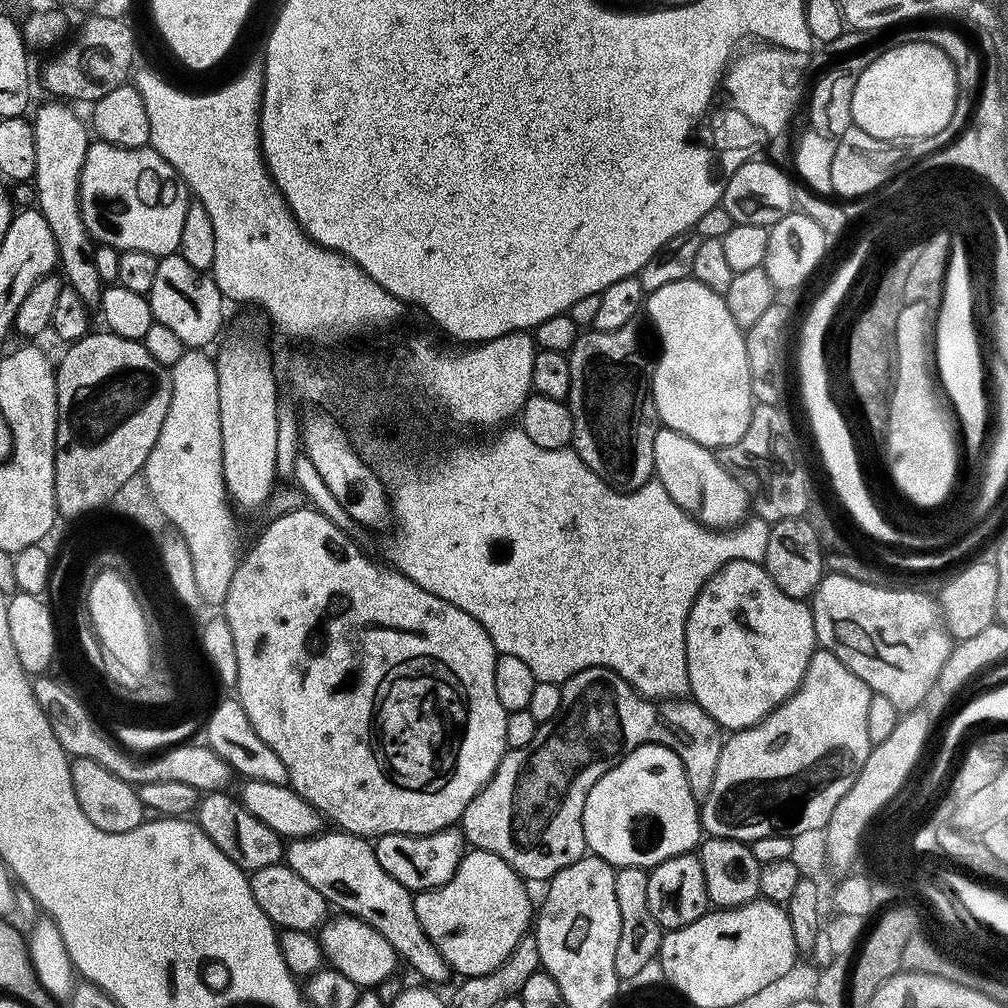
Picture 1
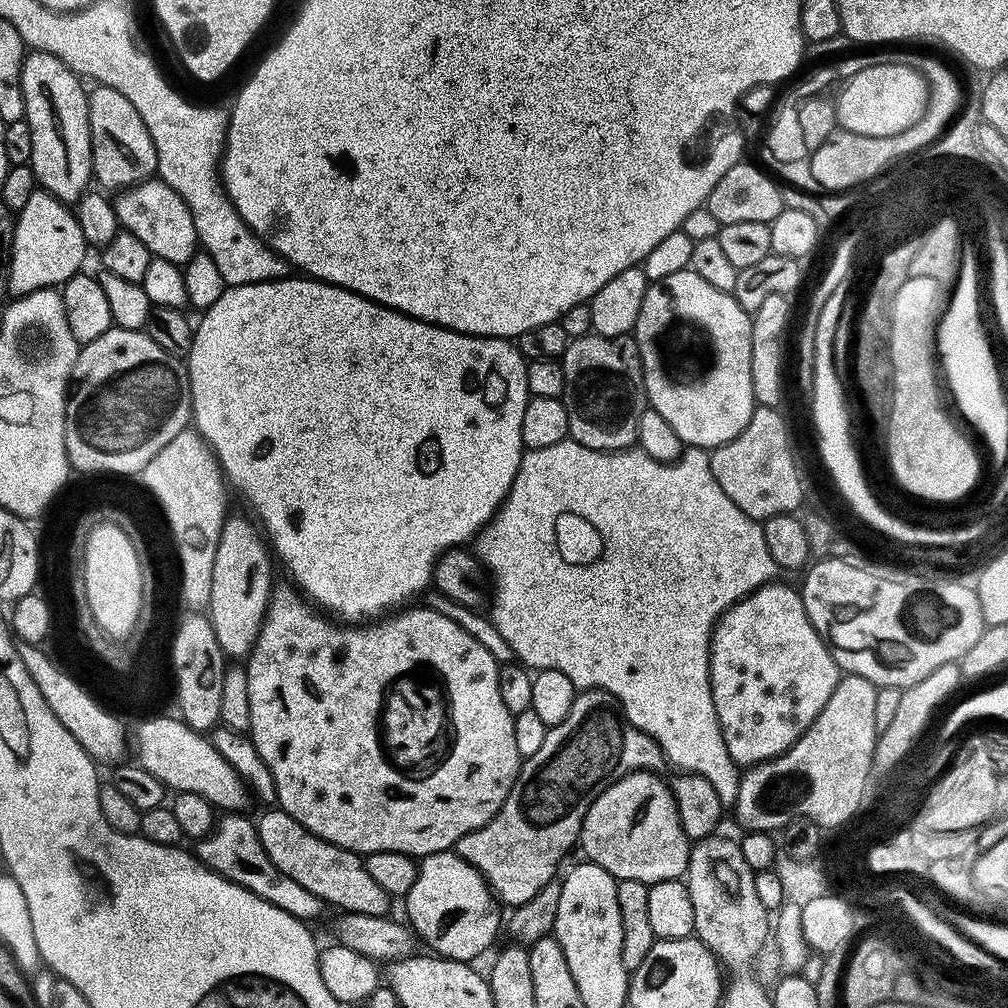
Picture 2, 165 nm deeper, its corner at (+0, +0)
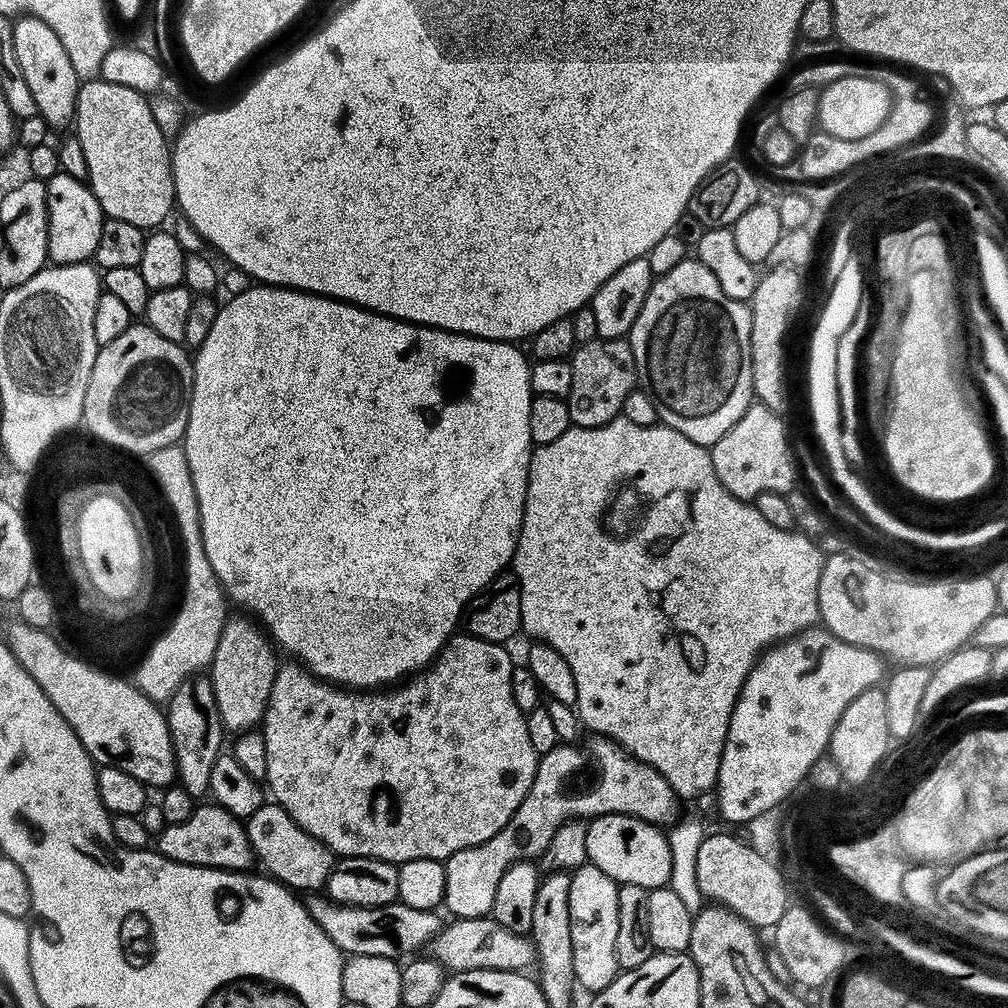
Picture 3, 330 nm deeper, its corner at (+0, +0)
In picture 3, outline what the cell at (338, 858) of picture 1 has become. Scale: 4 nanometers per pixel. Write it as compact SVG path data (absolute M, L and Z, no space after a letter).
M266 802L246 821L252 855L257 861L264 863L263 871L273 880L287 884L293 890L304 894L312 894L323 889L328 882L334 863L333 852L318 838L306 834L275 802Z

